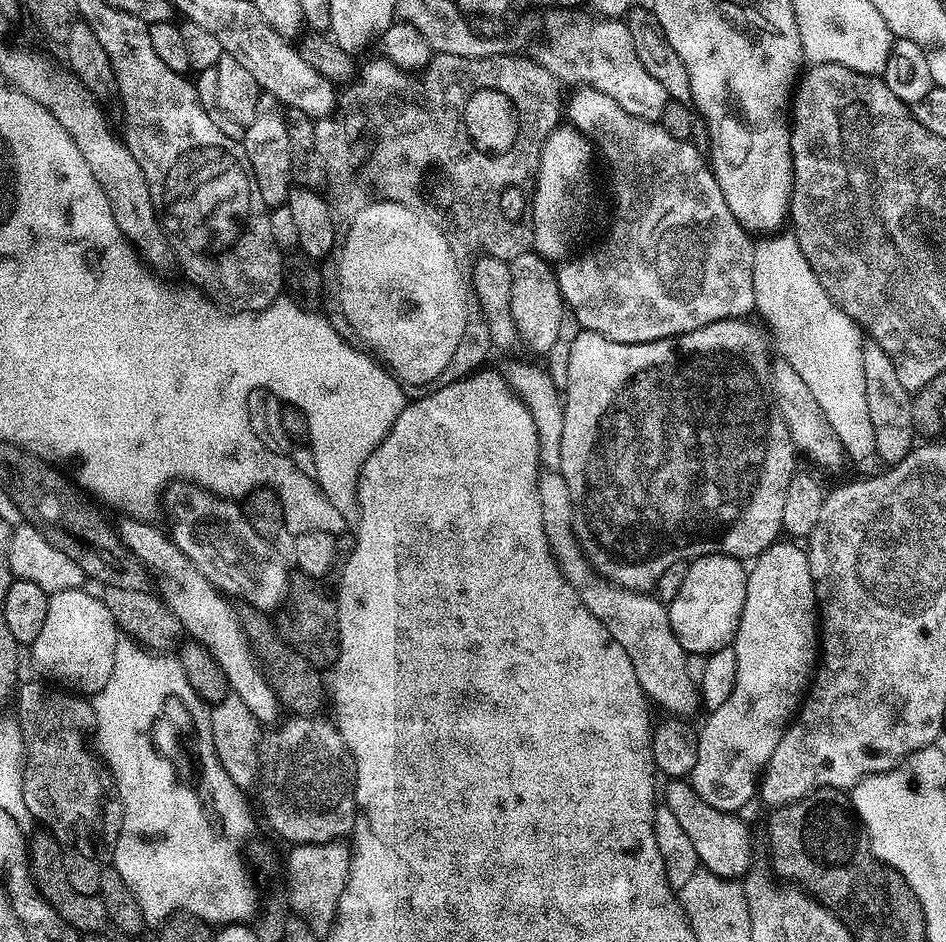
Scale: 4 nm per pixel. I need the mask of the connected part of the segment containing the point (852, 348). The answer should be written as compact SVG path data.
M772 234L769 235L767 238L760 238L755 241L754 247L752 249L752 253L754 254L754 302L756 303L755 311L757 313L760 312L760 316L762 319L765 320L766 323L768 323L768 328L767 331L770 333L772 331L772 336L774 339L776 339L776 348L779 353L779 355L785 360L786 362L790 362L790 366L794 366L794 370L798 370L799 376L802 378L802 382L806 382L806 386L810 386L810 394L814 394L814 398L818 398L818 406L822 406L822 414L826 414L826 420L830 422L830 426L834 426L834 432L838 434L838 438L842 442L845 451L847 452L847 455L849 457L852 456L856 460L864 460L867 458L869 455L870 457L875 453L875 440L874 440L874 427L871 425L871 418L869 415L869 407L867 406L866 402L866 383L865 383L865 375L863 373L863 350L864 350L864 345L866 343L865 337L862 335L862 329L859 328L853 322L853 320L848 317L848 315L841 309L835 302L830 298L830 294L826 294L826 290L822 290L822 282L818 282L818 278L814 274L814 270L810 270L810 262L806 262L806 254L802 254L802 250L798 246L798 242L796 241L795 235L792 234L787 234L788 236L784 236L785 234Z

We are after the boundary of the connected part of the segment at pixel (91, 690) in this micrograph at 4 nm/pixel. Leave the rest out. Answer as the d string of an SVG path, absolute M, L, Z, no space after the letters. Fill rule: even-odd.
M71 588L49 597L46 623L30 646L30 652L37 668L46 675L43 677L77 693L92 696L109 681L119 639L116 621L103 599L94 598L87 589Z

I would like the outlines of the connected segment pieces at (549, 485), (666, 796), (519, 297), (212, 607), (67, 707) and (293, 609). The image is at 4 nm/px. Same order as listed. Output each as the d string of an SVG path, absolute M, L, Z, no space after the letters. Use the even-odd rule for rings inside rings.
M559 470L541 471L538 478L538 502L542 502L542 530L546 530L546 542L552 551L558 570L574 586L582 598L586 610L610 630L610 634L626 650L626 658L638 674L638 682L644 695L653 705L661 704L665 713L676 718L692 718L696 711L701 711L700 689L694 679L694 672L688 669L689 653L678 642L670 626L668 609L663 603L652 597L652 594L641 594L639 591L622 588L601 576L588 559L572 531L572 499L570 486Z
M672 778L662 788L662 804L674 814L674 819L682 826L682 831L690 837L690 843L694 845L694 851L703 871L713 872L722 878L732 880L748 875L753 867L752 861L752 836L748 828L734 812L723 812L714 806L704 804L702 798L692 789L691 783L684 778Z
M533 250L518 254L508 261L510 266L510 314L516 327L519 343L532 352L548 352L560 340L560 331L566 320L566 305L560 295L560 283L556 280L557 269Z
M125 519L119 525L118 531L124 539L124 544L137 557L148 565L149 569L160 571L160 576L168 580L168 608L177 615L183 631L193 640L197 640L210 654L214 654L214 662L222 666L222 674L226 674L228 687L246 706L250 706L250 714L254 714L257 722L266 724L276 714L278 701L274 690L264 679L263 672L258 670L258 661L248 647L248 640L244 637L242 620L239 615L232 613L232 608L227 604L219 591L213 590L212 583L182 554L182 550L173 542L171 535L144 520Z
M21 683L15 697L24 739L24 801L33 821L44 823L41 825L51 832L71 861L68 877L74 890L95 896L100 891L102 870L116 847L124 808L112 773L90 747L96 726L95 707L83 695L42 683Z
M296 574L288 581L288 591L278 609L274 623L291 648L298 650L315 668L324 670L335 665L340 654L340 627L336 601L315 576Z

